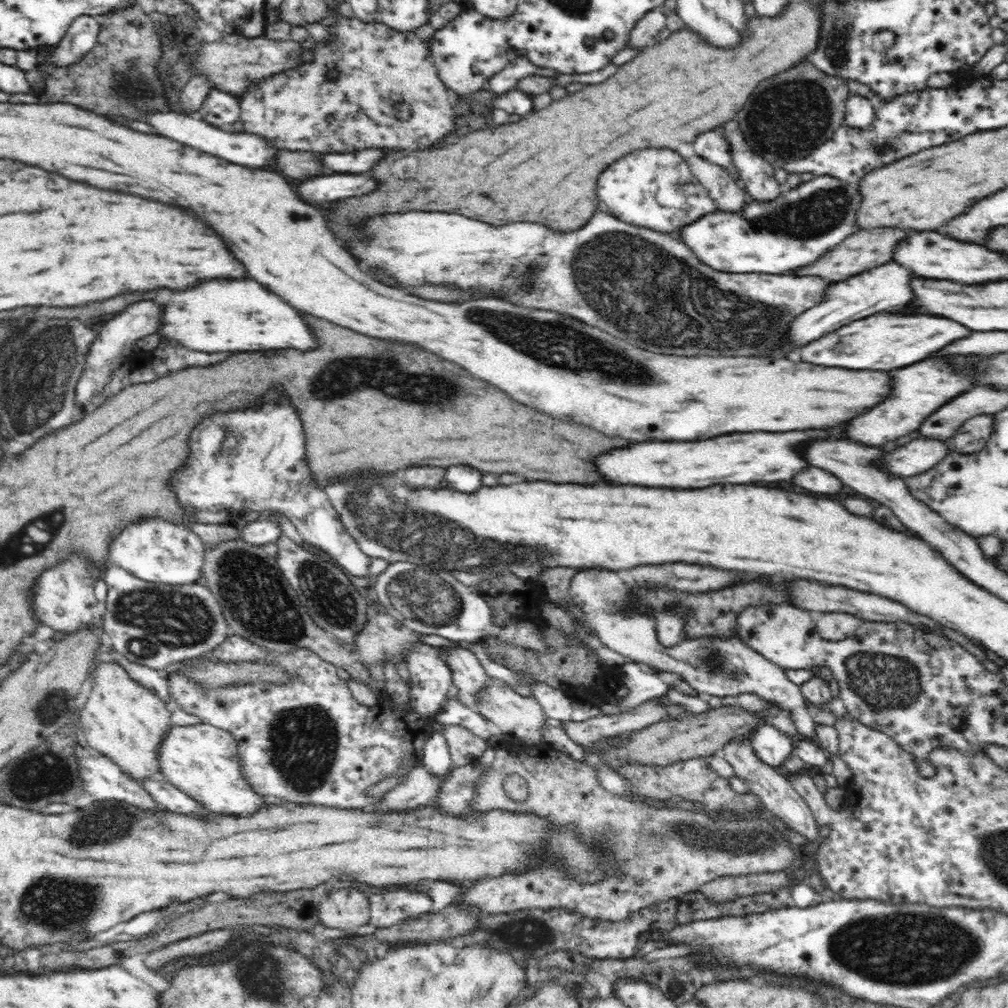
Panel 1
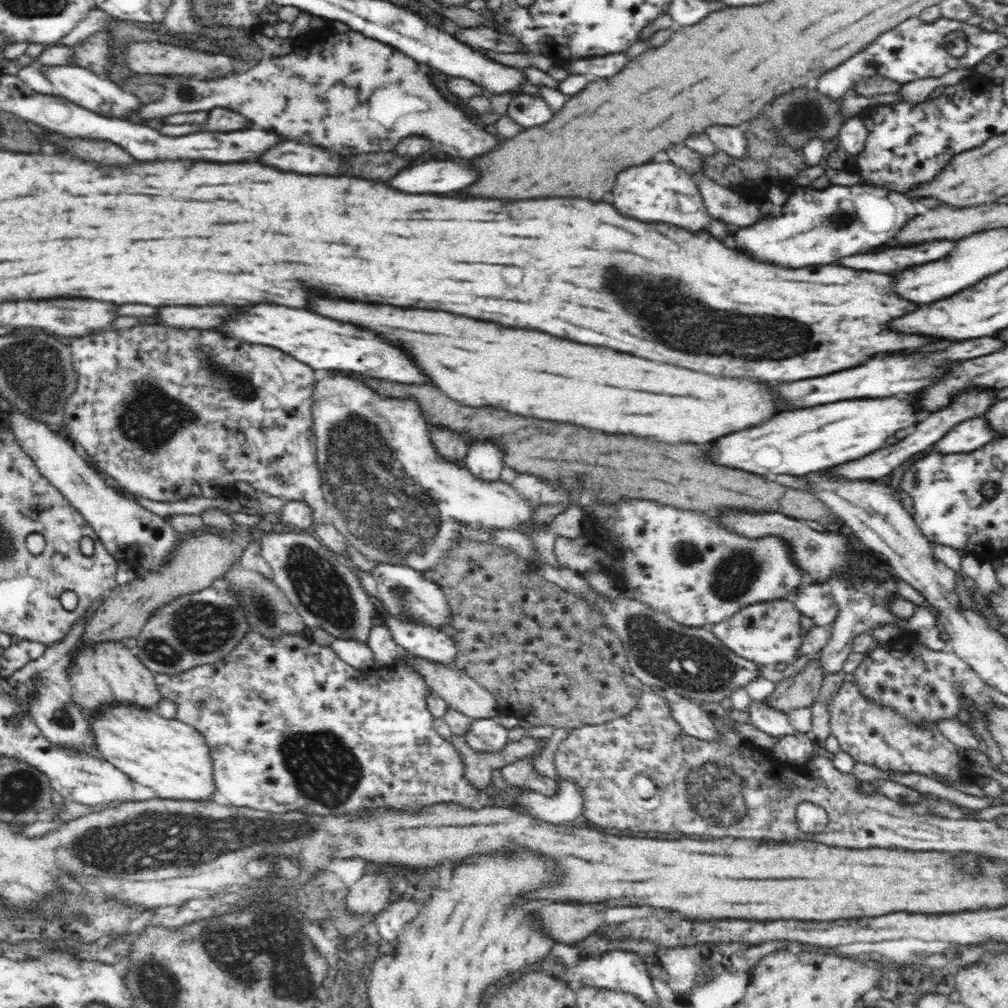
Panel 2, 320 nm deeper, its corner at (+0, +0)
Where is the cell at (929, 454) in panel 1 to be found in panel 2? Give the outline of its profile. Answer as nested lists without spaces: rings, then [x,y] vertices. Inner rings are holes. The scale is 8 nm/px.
[[[974,418],[954,426],[940,442],[934,444],[934,450],[944,454],[972,452],[1000,437],[1000,433],[994,432],[984,418]]]

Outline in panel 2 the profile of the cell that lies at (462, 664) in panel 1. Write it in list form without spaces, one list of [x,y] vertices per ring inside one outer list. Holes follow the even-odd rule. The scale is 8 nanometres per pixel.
[[[388,612],[376,614],[376,622],[388,628],[392,639],[411,656],[444,664],[456,662],[457,642],[439,628],[420,622],[405,622]]]

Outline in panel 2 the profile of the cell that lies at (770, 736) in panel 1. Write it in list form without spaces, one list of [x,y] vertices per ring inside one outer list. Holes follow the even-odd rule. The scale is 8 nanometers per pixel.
[[[752,700],[747,712],[750,717],[750,724],[775,737],[776,740],[792,733],[788,714],[780,711],[780,709],[770,707],[764,701]]]

